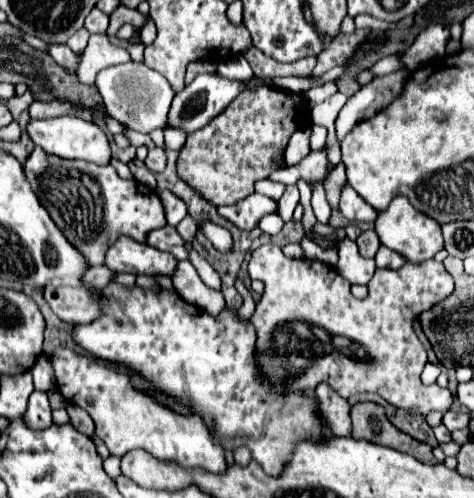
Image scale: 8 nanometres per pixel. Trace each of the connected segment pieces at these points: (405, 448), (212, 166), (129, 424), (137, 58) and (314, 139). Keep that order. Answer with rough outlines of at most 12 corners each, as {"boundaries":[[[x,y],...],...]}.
{"boundaries":[[[358,401],[350,409],[354,439],[392,447],[436,463],[432,447],[400,433],[382,405]],[[258,85],[180,149],[178,175],[234,205],[286,167],[304,97]],[[92,355],[50,359],[68,403],[110,454],[144,449],[184,469],[226,471],[202,417],[132,389]],[[116,36],[109,40],[117,46],[124,47],[134,62],[144,61],[143,44],[131,43]],[[313,125],[310,150],[317,151],[325,146],[327,129]]]}

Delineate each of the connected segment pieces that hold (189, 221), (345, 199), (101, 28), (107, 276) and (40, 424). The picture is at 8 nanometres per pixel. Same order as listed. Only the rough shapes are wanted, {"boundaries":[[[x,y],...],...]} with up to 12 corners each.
{"boundaries":[[[192,217],[176,225],[178,233],[186,241],[196,239],[198,227]],[[349,183],[339,203],[348,221],[372,223],[378,211],[372,209]],[[94,7],[84,27],[90,33],[106,33],[108,15]],[[105,265],[86,271],[84,281],[96,287],[104,287],[115,272]],[[34,391],[24,413],[30,429],[54,425],[46,393]]]}

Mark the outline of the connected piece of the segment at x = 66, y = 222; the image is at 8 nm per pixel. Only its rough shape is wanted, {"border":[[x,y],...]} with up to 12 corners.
{"border":[[36,147],[24,173],[90,267],[166,225],[158,193]]}

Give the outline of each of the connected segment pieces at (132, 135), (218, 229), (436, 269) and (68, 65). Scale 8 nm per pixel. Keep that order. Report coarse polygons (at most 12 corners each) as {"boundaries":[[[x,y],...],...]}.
{"boundaries":[[[127,129],[124,136],[135,147],[149,150],[155,144],[149,135]],[[200,221],[204,235],[220,253],[232,251],[234,239],[226,227]],[[252,251],[270,383],[446,413],[416,317],[442,263],[378,269],[366,299],[328,263]],[[48,45],[65,71],[77,71],[80,57],[68,45]]]}

